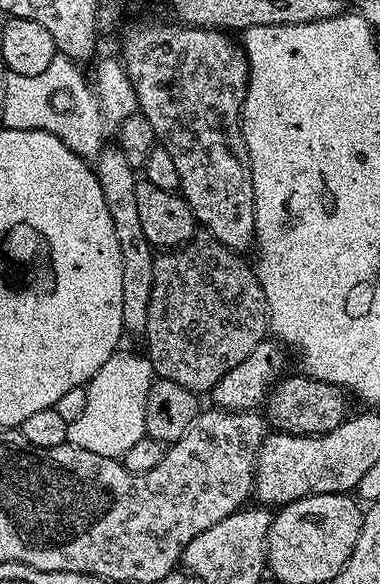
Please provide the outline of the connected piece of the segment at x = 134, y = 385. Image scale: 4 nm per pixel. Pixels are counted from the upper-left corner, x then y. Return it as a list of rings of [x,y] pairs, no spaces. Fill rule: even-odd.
[[[120,349],[101,365],[85,388],[85,409],[75,421],[67,424],[67,443],[101,457],[122,460],[123,455],[146,436],[145,401],[151,383],[143,383],[143,371],[135,367],[134,353]]]

